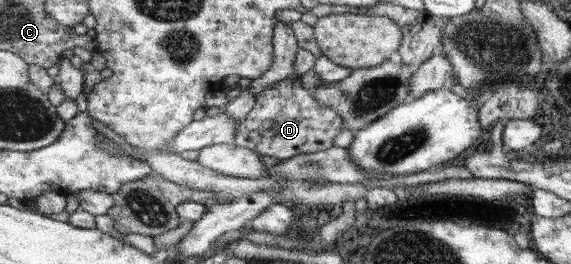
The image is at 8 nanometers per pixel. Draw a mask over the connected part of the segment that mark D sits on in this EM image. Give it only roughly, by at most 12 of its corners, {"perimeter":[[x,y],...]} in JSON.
{"perimeter":[[315,87],[261,92],[235,143],[280,161],[333,147],[344,119]]}

